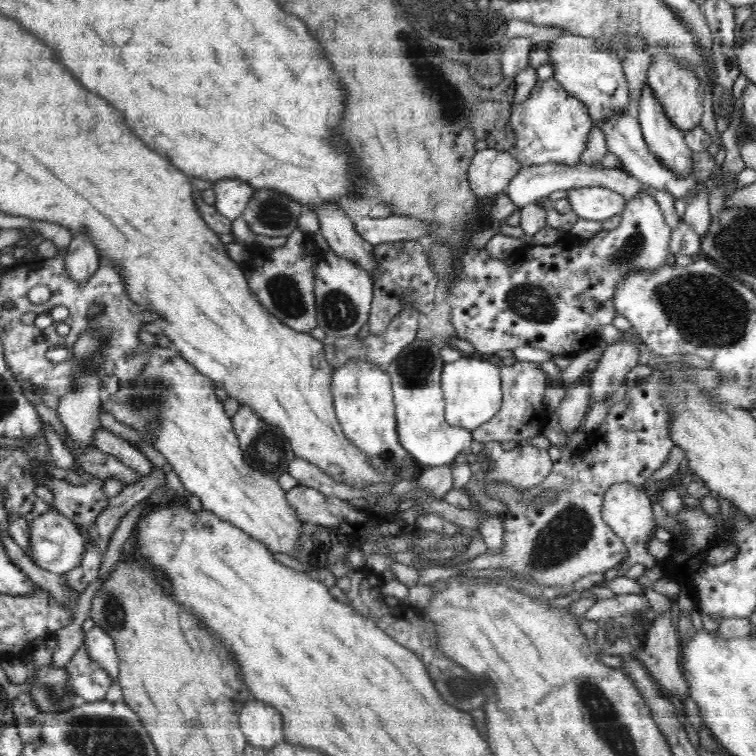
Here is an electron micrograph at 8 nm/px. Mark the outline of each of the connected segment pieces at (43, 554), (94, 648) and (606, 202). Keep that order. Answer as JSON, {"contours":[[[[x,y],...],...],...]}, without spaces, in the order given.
{"contours":[[[[50,508],[41,513],[29,525],[29,556],[32,557],[31,561],[44,570],[62,574],[76,568],[84,556],[85,544],[85,539],[76,524],[56,509]]],[[[94,624],[89,632],[85,633],[85,647],[89,657],[116,680],[119,666],[113,638]]],[[[602,186],[570,189],[566,199],[570,201],[571,210],[579,217],[602,222],[620,215],[627,204],[620,193]]]]}

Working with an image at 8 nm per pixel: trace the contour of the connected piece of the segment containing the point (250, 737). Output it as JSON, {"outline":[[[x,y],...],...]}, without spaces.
{"outline":[[[251,699],[242,705],[238,716],[247,743],[270,750],[282,740],[282,716],[274,706]]]}

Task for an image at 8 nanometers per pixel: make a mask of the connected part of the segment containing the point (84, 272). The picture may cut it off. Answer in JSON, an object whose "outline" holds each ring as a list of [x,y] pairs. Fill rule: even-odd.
{"outline":[[[76,236],[64,255],[65,271],[74,282],[86,284],[86,280],[90,280],[98,270],[99,258],[96,248],[92,248],[84,236]]]}

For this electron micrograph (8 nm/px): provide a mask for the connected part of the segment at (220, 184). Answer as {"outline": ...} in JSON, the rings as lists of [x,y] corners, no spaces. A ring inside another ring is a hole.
{"outline":[[[228,179],[215,182],[213,189],[216,195],[216,211],[231,221],[241,216],[255,191],[242,180]]]}

